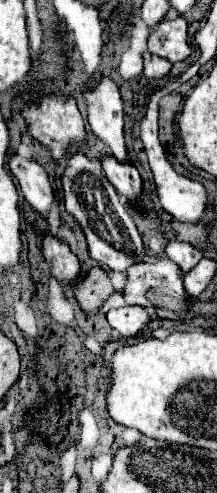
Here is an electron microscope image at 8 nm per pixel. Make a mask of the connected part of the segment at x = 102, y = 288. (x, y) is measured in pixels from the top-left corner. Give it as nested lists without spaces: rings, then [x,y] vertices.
[[[93,267],[87,273],[87,277],[81,283],[77,283],[77,287],[75,287],[75,297],[87,315],[97,315],[99,307],[113,293],[115,293],[115,289],[109,281],[109,275],[101,267]]]

